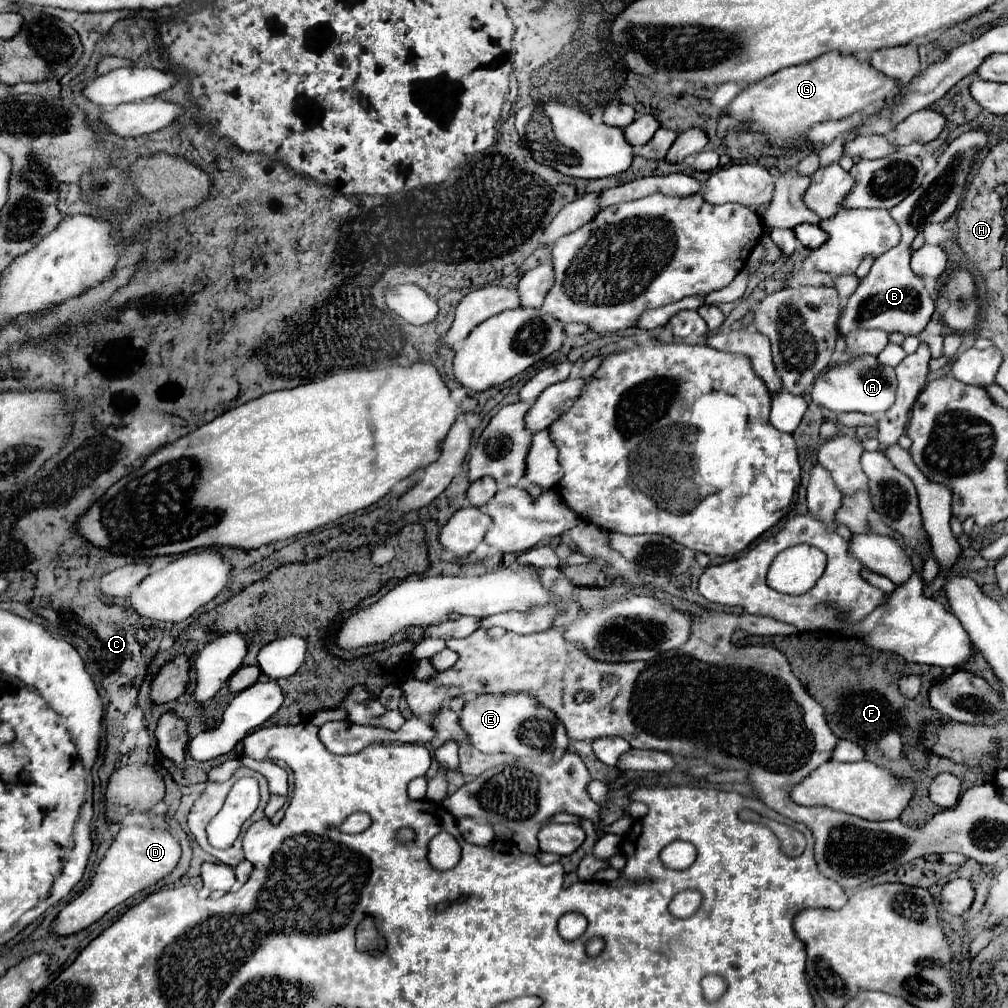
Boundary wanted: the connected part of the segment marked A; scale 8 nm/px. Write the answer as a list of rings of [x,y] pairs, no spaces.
[[[854,356],[844,364],[828,368],[822,376],[814,380],[810,398],[814,404],[832,410],[832,412],[866,412],[880,414],[894,404],[896,394],[896,376],[894,368],[880,364],[876,356]]]

